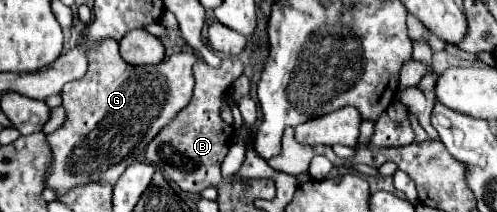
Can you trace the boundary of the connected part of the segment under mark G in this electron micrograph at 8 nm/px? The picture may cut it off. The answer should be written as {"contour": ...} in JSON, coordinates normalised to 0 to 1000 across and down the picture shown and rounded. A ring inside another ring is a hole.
{"contour":[[[227,184],[199,193],[175,241],[179,325],[159,382],[127,410],[131,580],[95,665],[107,703],[107,816],[95,882],[139,901],[179,854],[231,863],[268,759],[284,750],[292,684],[332,599],[380,476],[388,439],[384,316],[396,297],[392,250],[364,241],[308,316],[256,307],[239,259],[239,203]]]}

